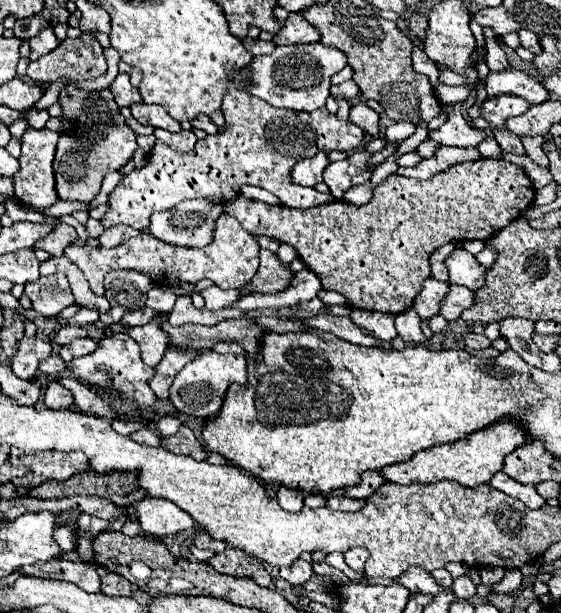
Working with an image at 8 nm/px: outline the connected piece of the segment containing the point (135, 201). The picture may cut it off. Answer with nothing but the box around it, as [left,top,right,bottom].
[101,90,365,232]

